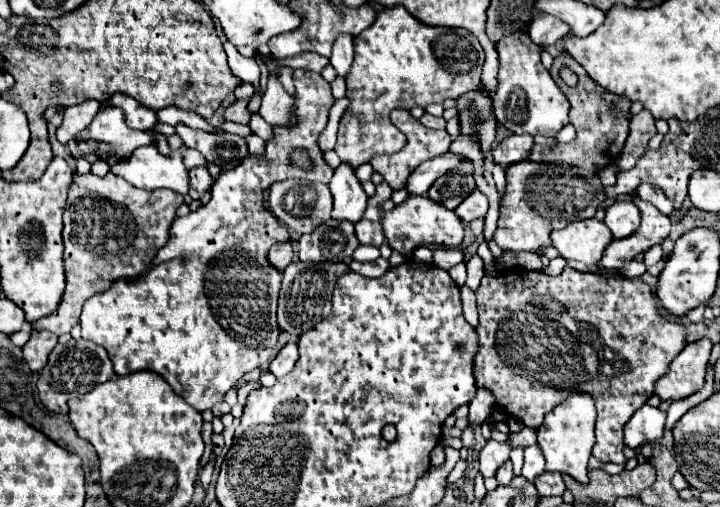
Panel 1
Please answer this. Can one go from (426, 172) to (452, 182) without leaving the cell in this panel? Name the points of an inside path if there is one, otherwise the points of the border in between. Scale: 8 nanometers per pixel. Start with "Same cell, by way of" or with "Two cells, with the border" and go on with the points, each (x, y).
Two cells, with the border (428, 196), (429, 189), (433, 186), (433, 183), (439, 177), (445, 176), (445, 173), (452, 172), (463, 157)

